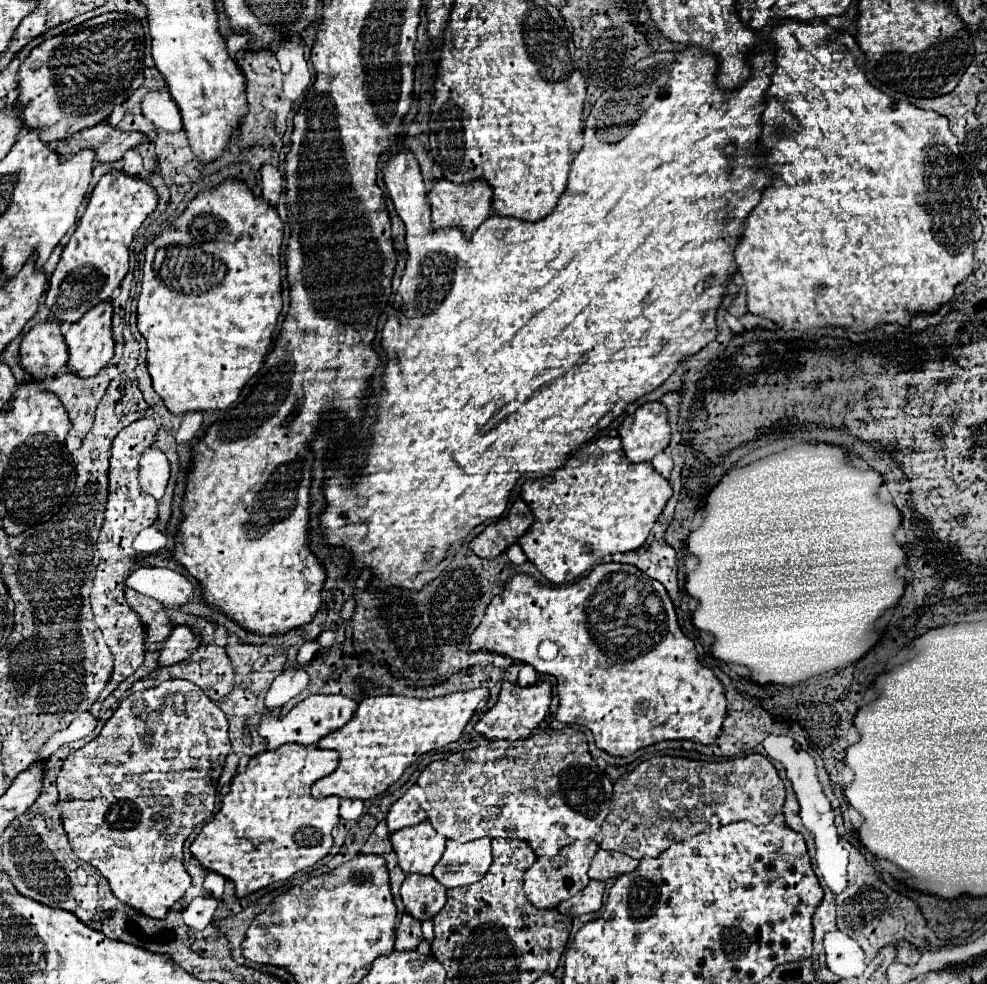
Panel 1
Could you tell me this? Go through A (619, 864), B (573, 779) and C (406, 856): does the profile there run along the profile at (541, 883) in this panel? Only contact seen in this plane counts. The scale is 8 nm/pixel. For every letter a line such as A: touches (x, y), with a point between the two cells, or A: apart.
A: touches (590, 863)
B: touches (568, 845)
C: apart

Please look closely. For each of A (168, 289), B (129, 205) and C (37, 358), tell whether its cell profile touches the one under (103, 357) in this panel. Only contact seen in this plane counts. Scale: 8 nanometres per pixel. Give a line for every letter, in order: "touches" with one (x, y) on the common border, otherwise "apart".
A: apart
B: touches (89, 310)
C: touches (66, 350)

